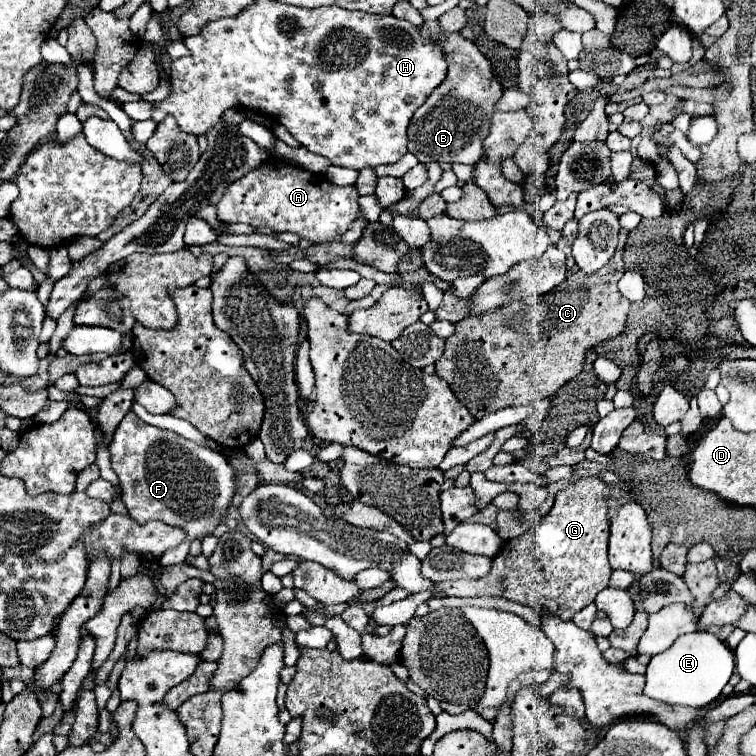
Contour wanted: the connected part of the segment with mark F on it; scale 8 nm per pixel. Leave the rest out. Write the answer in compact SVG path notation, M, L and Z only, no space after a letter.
M133 411L115 429L109 451L111 467L121 481L121 499L129 515L137 523L159 520L187 533L185 541L177 549L167 551L159 563L183 563L191 541L211 535L227 515L235 495L235 467L219 451L191 443L173 431L147 425Z

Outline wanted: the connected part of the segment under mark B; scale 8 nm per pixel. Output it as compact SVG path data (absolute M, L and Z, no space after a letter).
M423 21L419 33L425 39L439 43L449 65L445 81L435 87L427 101L415 111L409 123L409 151L421 163L465 163L475 165L483 157L481 141L485 139L493 115L493 105L501 97L503 87L491 73L489 59L461 33L445 35L439 21Z

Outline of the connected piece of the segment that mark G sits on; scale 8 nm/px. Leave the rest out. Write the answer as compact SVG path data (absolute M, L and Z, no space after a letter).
M583 477L569 483L565 489L557 491L555 503L551 511L541 517L541 521L529 529L527 533L519 535L517 539L507 541L501 551L493 557L493 567L483 579L465 579L465 581L447 581L437 583L439 591L445 591L447 597L483 597L483 595L497 595L509 601L517 601L529 605L533 609L547 609L561 619L573 619L577 611L593 603L595 595L607 587L611 567L607 563L607 539L609 539L609 503L611 501L627 501L629 495L619 487L605 483L597 477Z

